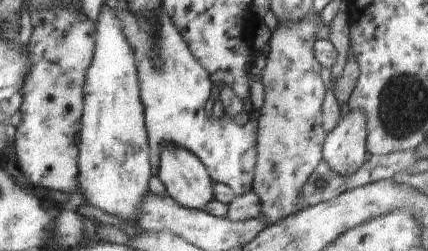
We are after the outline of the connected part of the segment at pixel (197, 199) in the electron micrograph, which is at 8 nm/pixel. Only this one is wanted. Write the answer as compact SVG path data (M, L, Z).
M166 144L160 150L158 179L165 185L167 194L181 206L202 210L204 205L213 199L213 181L204 167L204 164L198 159L196 154L187 149Z

